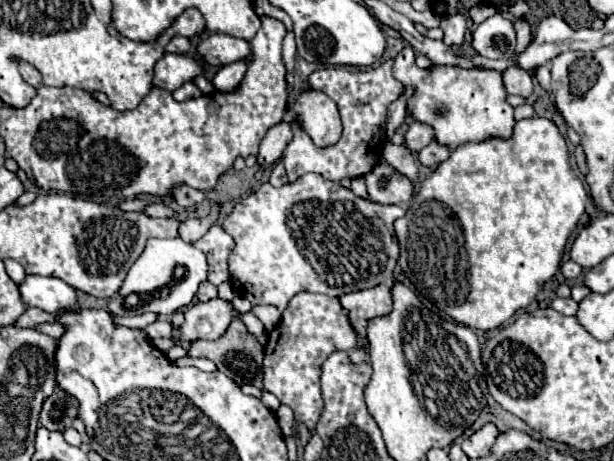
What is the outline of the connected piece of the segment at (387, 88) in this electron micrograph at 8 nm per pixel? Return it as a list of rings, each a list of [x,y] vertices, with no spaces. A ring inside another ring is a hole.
[[[392,60],[380,64],[378,68],[368,68],[368,70],[352,71],[349,66],[346,68],[326,68],[326,70],[316,70],[310,76],[310,84],[316,90],[322,90],[326,96],[330,96],[340,110],[342,118],[342,138],[330,146],[330,148],[316,148],[312,140],[298,128],[298,124],[292,124],[294,138],[288,144],[282,164],[288,174],[288,182],[296,182],[304,174],[320,174],[326,180],[340,182],[342,178],[358,178],[366,172],[370,172],[376,162],[380,160],[382,150],[382,140],[384,140],[384,130],[382,130],[382,120],[386,114],[386,108],[390,102],[394,102],[402,94],[402,84],[394,80],[392,76]]]

